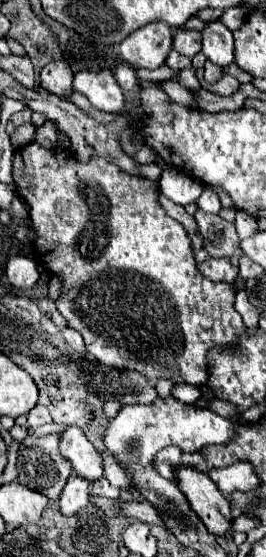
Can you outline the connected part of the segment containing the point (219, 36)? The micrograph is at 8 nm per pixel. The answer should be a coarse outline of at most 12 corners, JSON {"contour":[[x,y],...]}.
{"contour":[[221,22],[203,28],[201,52],[217,66],[233,62],[233,34]]}

